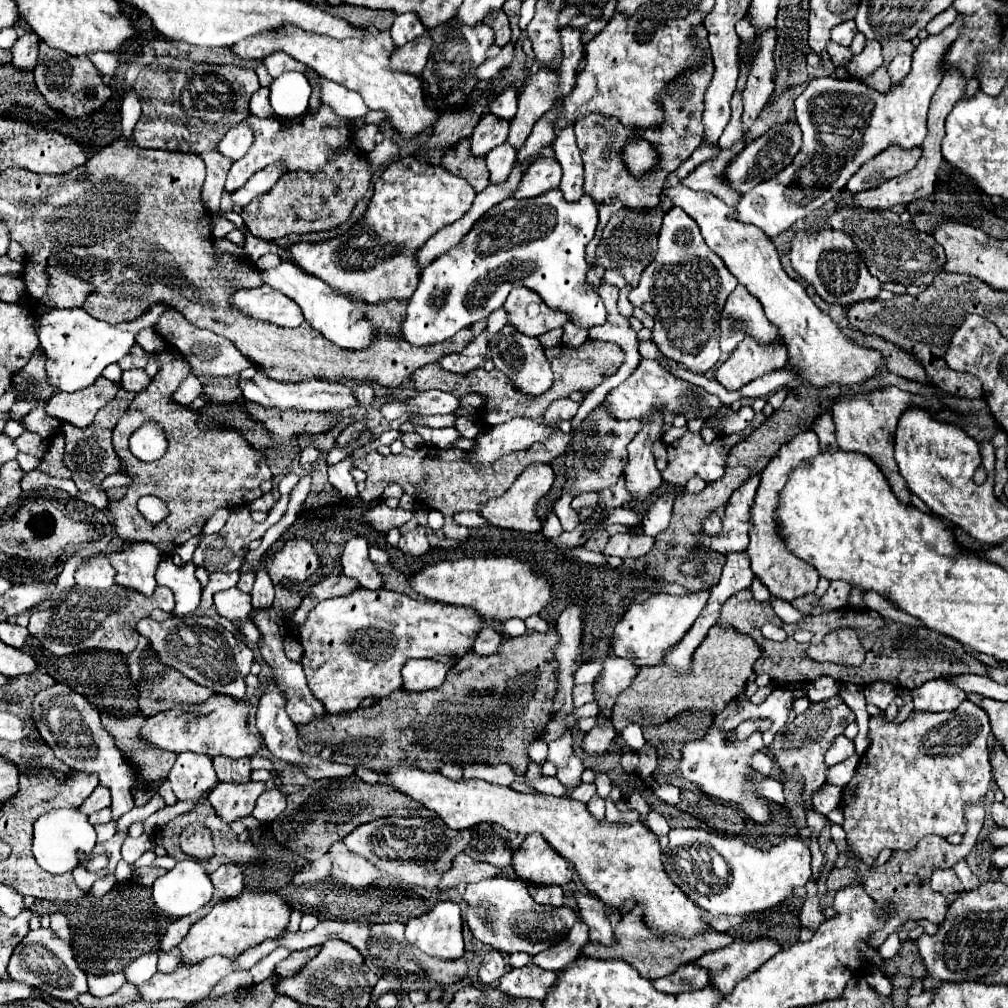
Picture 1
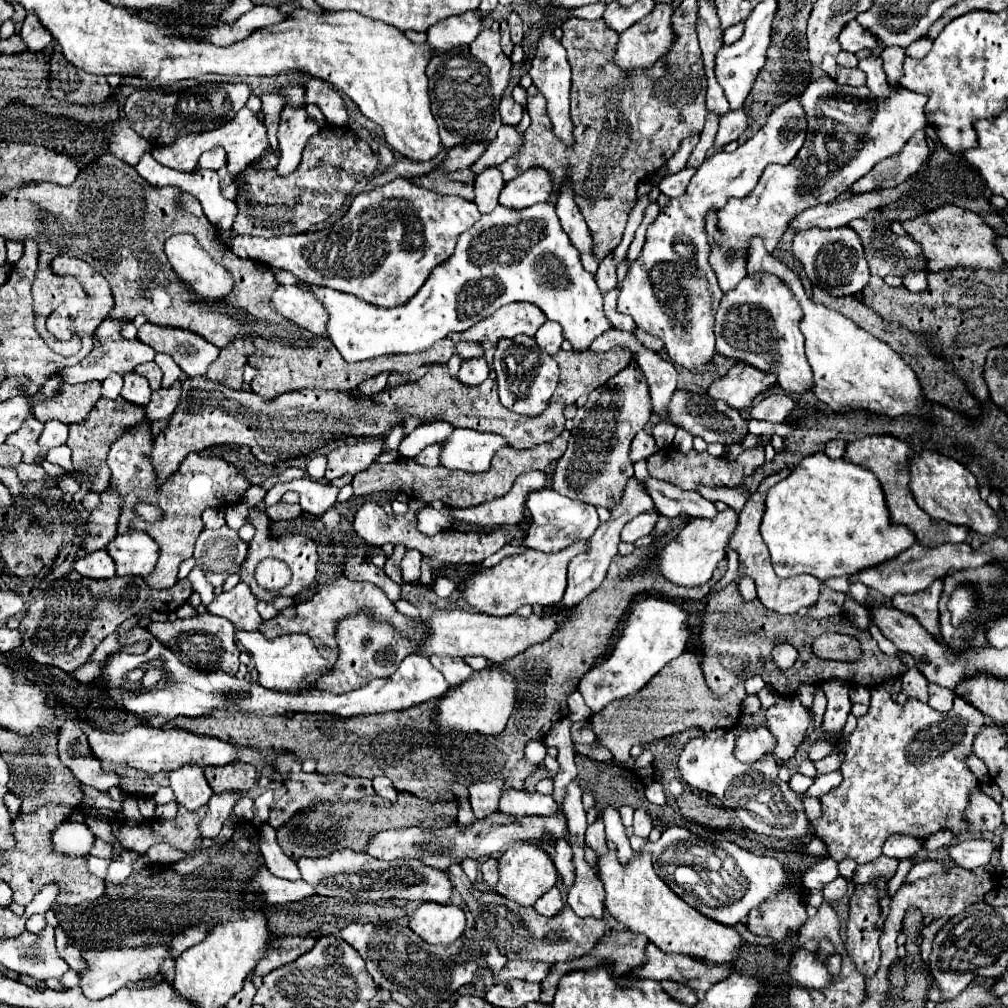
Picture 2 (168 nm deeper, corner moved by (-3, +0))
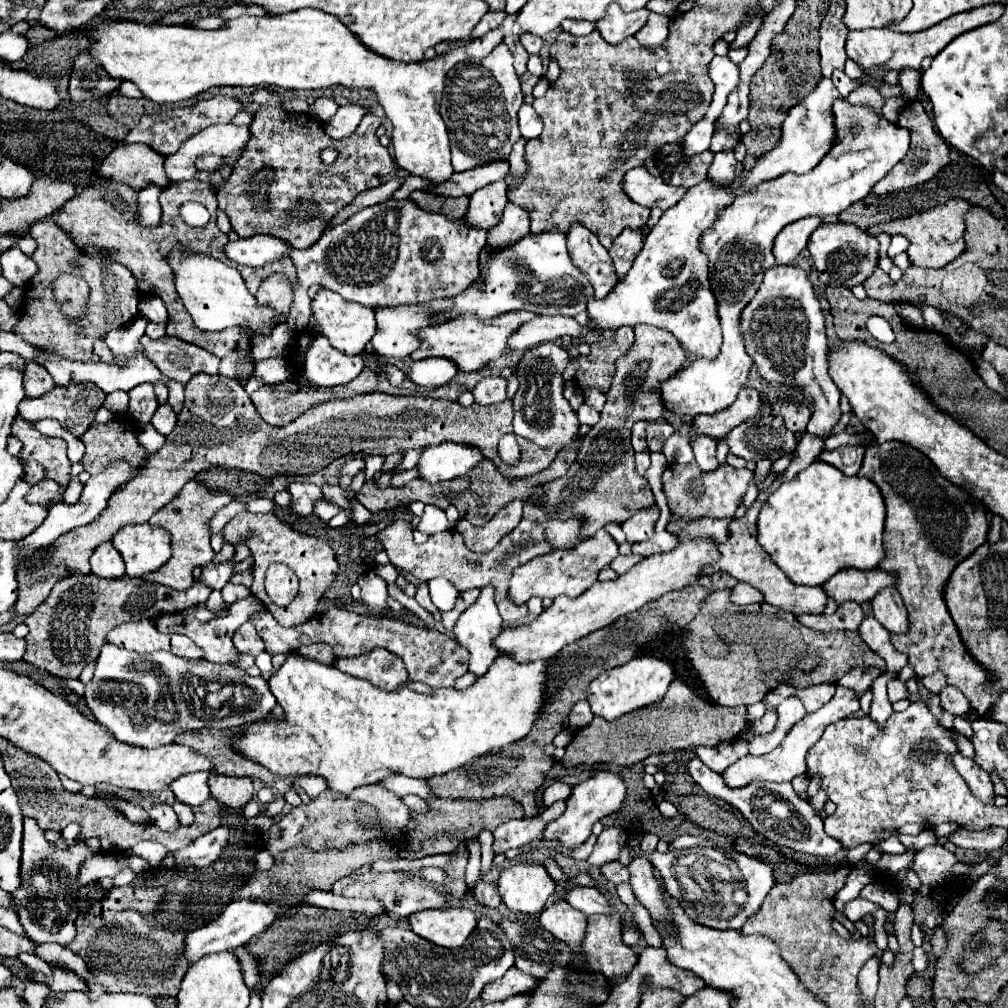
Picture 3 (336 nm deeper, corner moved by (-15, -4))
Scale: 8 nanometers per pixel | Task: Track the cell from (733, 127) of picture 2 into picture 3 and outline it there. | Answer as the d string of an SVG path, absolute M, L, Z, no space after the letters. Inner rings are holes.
M718 152L714 154L714 160L708 168L708 182L712 182L712 186L722 186L722 188L730 188L736 180L734 174L734 166L736 166L736 158L734 152Z

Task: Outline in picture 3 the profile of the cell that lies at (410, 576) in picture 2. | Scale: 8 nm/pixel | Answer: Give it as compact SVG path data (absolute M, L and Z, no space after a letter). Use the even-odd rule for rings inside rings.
M424 582L422 586L418 586L418 590L416 590L416 596L414 596L416 600L418 600L418 604L426 610L426 612L430 612L430 614L434 614L438 608L432 604L432 600L430 600L430 594L428 594L428 584Z

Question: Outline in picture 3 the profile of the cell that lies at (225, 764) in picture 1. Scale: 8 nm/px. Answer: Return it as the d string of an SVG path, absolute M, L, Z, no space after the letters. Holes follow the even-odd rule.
M210 774L208 780L210 794L214 800L228 808L242 808L246 802L254 798L254 786L248 778L232 778L224 774Z

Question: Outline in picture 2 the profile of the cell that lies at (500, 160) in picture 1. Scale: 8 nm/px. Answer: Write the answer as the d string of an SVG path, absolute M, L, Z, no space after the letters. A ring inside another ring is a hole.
M496 166L486 168L478 178L476 178L476 206L482 214L492 212L498 206L498 196L500 190L504 188L504 178Z

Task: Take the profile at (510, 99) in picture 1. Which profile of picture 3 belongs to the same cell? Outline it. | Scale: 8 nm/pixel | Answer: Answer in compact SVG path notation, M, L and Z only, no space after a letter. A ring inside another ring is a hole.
M522 104L522 108L518 110L518 122L520 122L522 138L534 140L534 138L540 136L542 120L540 120L540 116L534 112L534 108L530 104Z

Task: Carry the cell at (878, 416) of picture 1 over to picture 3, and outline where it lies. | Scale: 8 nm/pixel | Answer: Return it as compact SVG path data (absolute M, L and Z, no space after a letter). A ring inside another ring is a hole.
M902 442L870 446L858 474L872 480L884 496L886 554L878 568L896 576L896 588L908 610L910 630L906 634L890 634L890 642L898 652L908 656L918 678L944 672L946 682L968 698L970 710L976 716L982 716L982 690L992 676L982 664L970 658L956 624L944 606L942 590L960 560L968 558L986 542L986 508L982 504L974 506L968 494L960 486L948 482L930 458Z

